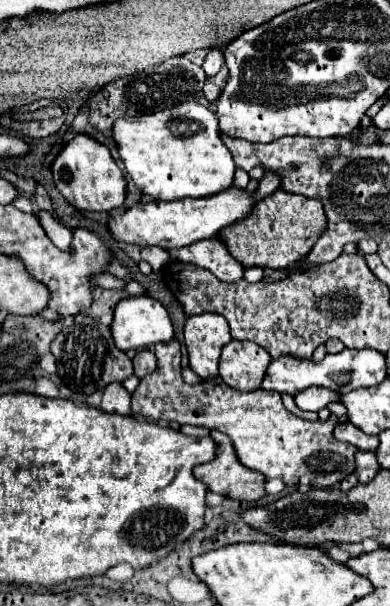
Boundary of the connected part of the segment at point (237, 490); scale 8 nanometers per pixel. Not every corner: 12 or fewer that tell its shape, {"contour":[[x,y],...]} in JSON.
{"contour":[[211,430],[219,450],[193,468],[211,492],[241,502],[265,496],[265,478],[235,458],[231,438]]}

